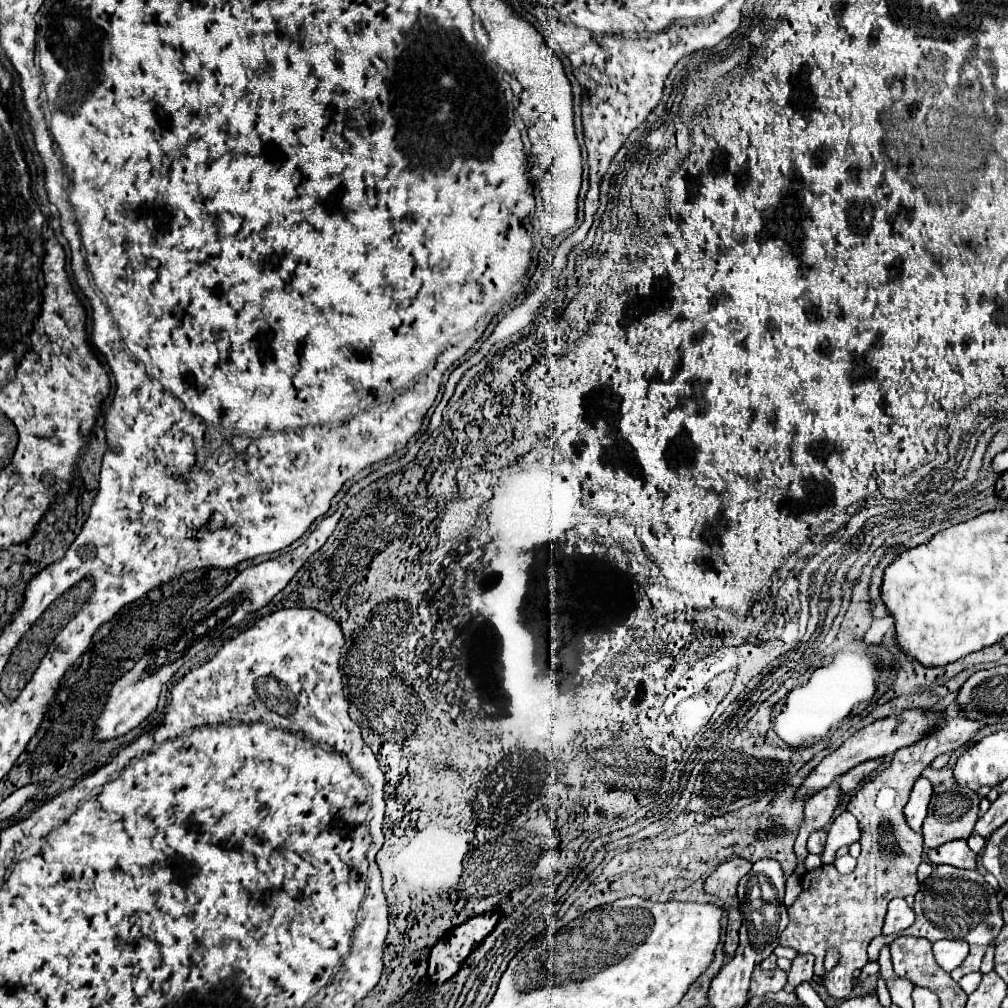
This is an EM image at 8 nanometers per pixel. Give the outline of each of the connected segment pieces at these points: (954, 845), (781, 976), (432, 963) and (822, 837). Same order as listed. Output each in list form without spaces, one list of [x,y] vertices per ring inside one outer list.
[[[953,840],[951,844],[941,844],[939,848],[927,850],[925,854],[933,866],[951,864],[955,868],[967,868],[967,870],[975,870],[977,866],[975,852],[967,846],[965,840]]]
[[[759,964],[753,970],[753,980],[749,988],[749,996],[763,996],[767,992],[779,992],[787,984],[787,972],[780,968],[763,970]]]
[[[495,912],[475,916],[467,920],[467,924],[453,928],[445,938],[441,938],[429,956],[429,980],[433,984],[447,982],[461,968],[471,950],[475,950],[481,940],[495,928],[497,920],[499,914]]]
[[[817,830],[809,836],[809,842],[807,842],[807,850],[811,854],[823,854],[823,848],[825,848],[825,840],[827,840],[827,832],[825,830]]]

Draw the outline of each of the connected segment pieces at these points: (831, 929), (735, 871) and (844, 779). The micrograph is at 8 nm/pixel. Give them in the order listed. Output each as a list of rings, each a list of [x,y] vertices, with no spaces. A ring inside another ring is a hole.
[[[957,714],[957,716],[951,716],[947,720],[947,724],[943,724],[943,728],[939,728],[939,732],[931,732],[931,736],[927,736],[927,740],[919,740],[919,744],[911,744],[911,748],[899,748],[899,752],[895,752],[895,756],[891,758],[889,766],[885,770],[881,770],[879,774],[867,778],[863,782],[863,788],[859,788],[855,792],[855,796],[851,798],[851,802],[847,804],[847,810],[859,820],[859,828],[861,828],[861,854],[857,858],[855,870],[849,876],[843,876],[835,870],[834,864],[829,864],[821,865],[801,876],[803,890],[797,896],[797,900],[787,908],[789,924],[781,932],[779,944],[797,950],[797,954],[813,954],[815,956],[815,974],[825,978],[825,988],[829,990],[831,996],[835,996],[835,998],[849,996],[849,992],[853,988],[853,972],[863,968],[869,962],[867,946],[875,936],[881,934],[887,904],[893,898],[915,896],[919,892],[917,868],[923,862],[923,836],[921,836],[921,832],[915,832],[909,824],[905,824],[905,816],[903,816],[903,808],[909,800],[913,782],[933,762],[933,758],[937,758],[939,754],[945,754],[945,752],[953,752],[955,748],[959,748],[967,740],[971,740],[975,734],[977,734],[977,722],[971,722],[963,714]],[[829,948],[835,948],[841,954],[837,966],[833,966],[831,972],[827,972],[823,966],[825,954]]]
[[[735,858],[725,864],[721,864],[711,876],[707,876],[703,890],[707,896],[713,896],[721,900],[721,908],[727,914],[727,934],[725,934],[725,958],[735,956],[735,948],[739,948],[739,926],[741,926],[741,916],[739,916],[739,900],[737,900],[737,882],[751,870],[751,862]]]
[[[867,760],[867,762],[863,762],[863,764],[851,768],[849,772],[845,772],[845,774],[837,780],[839,786],[841,786],[841,792],[843,792],[843,794],[853,792],[853,790],[859,786],[859,782],[863,782],[881,762],[883,762],[883,760]]]

